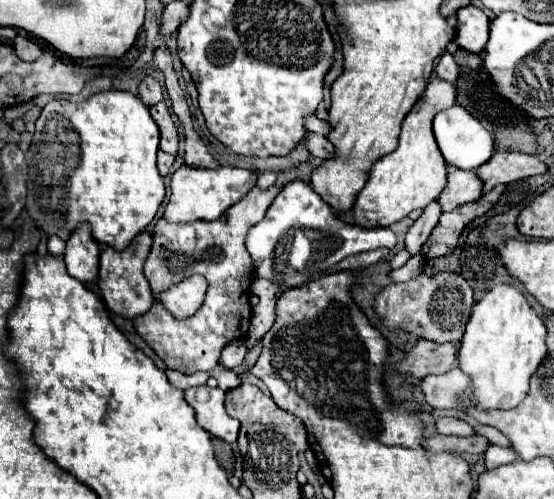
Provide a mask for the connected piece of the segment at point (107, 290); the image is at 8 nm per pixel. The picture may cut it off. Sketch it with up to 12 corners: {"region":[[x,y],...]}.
{"region":[[143,231],[125,251],[105,247],[101,297],[125,319],[153,305],[143,263],[153,237]]}

